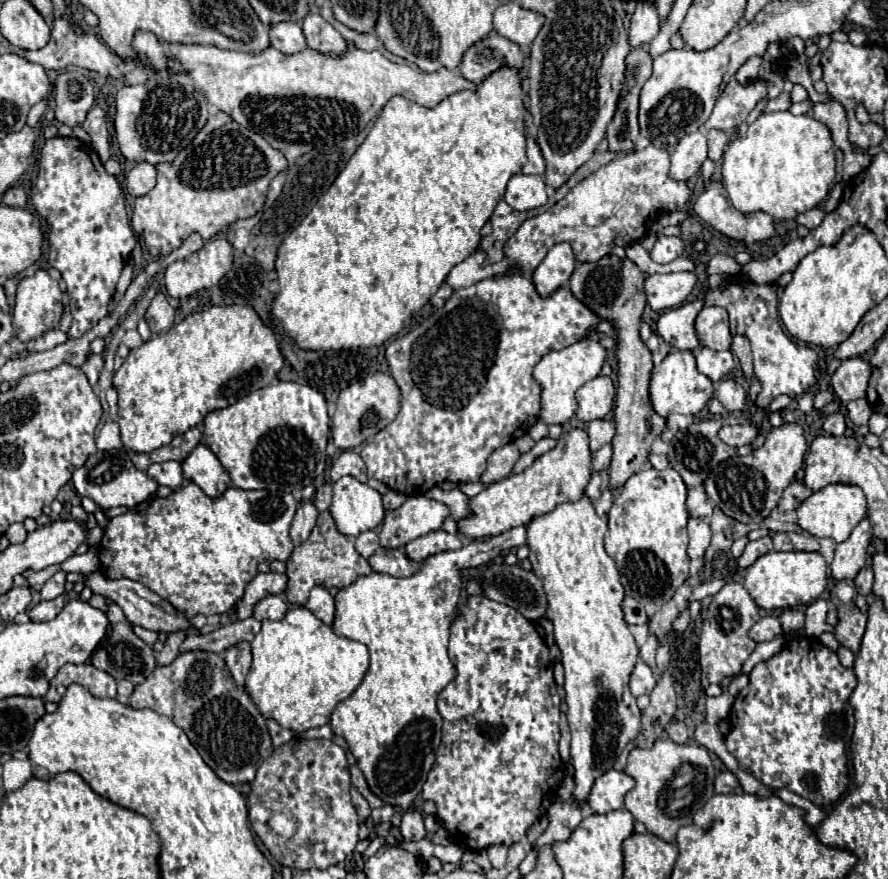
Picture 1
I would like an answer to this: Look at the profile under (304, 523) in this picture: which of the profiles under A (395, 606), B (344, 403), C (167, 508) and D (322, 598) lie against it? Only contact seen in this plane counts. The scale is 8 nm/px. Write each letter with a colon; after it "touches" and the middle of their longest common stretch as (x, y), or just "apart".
A: apart
B: apart
C: touches (290, 524)
D: apart

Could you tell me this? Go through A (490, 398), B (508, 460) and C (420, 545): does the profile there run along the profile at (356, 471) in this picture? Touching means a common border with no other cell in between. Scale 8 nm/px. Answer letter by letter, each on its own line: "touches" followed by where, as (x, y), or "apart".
A: touches (364, 462)
B: apart
C: apart

